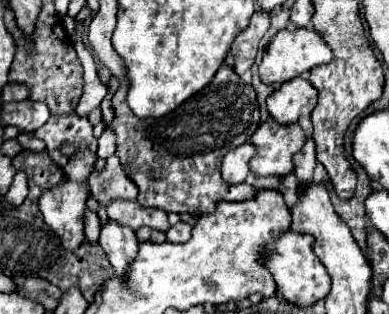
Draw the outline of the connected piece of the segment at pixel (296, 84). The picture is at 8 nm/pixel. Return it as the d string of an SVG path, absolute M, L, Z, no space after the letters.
M303 77L283 83L267 97L267 111L277 123L295 123L301 115L311 115L317 105L317 89Z

